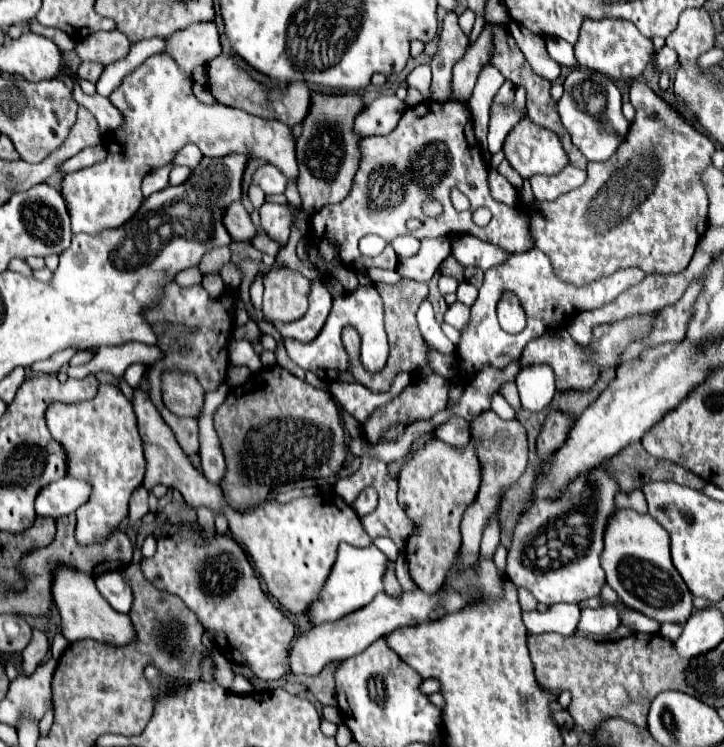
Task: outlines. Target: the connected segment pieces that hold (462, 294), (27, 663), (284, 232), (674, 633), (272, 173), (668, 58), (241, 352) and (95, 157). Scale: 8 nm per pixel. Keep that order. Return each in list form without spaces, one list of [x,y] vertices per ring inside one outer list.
[[[462,282],[462,284],[458,286],[458,292],[456,292],[456,296],[458,296],[458,300],[460,300],[462,304],[466,304],[466,306],[472,306],[472,304],[474,304],[474,300],[476,300],[476,296],[478,296],[478,290],[476,290],[472,284],[468,284],[468,282]]]
[[[34,630],[32,634],[32,642],[24,648],[22,652],[22,676],[32,676],[32,672],[36,670],[36,666],[40,664],[40,660],[46,658],[46,652],[48,652],[50,644],[46,640],[46,636],[38,630]]]
[[[266,202],[260,208],[260,220],[266,234],[278,242],[288,242],[288,236],[294,226],[298,226],[300,232],[308,230],[308,214],[300,212],[296,216],[288,206],[282,206],[282,204]]]
[[[664,623],[661,625],[659,634],[668,638],[670,641],[675,642],[682,633],[683,625]]]
[[[272,164],[258,168],[252,182],[258,184],[266,194],[284,194],[284,190],[288,186],[288,178]]]
[[[664,46],[664,48],[658,52],[658,56],[656,56],[656,62],[658,62],[660,68],[670,68],[670,66],[676,64],[676,60],[678,60],[676,52],[674,52],[672,48],[668,48],[668,46]]]
[[[234,339],[228,348],[229,367],[248,366],[252,372],[258,372],[262,368],[260,358],[254,354],[252,345],[244,339]]]
[[[98,144],[98,146],[94,146],[94,148],[84,148],[80,154],[72,156],[70,160],[66,160],[66,162],[58,168],[58,172],[76,172],[76,170],[86,168],[86,166],[92,166],[92,164],[104,160],[104,158],[106,158],[106,148],[104,148],[102,144]]]

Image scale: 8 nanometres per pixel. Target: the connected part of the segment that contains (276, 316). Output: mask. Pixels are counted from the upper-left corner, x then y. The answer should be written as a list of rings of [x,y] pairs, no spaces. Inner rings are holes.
[[[286,268],[264,278],[264,316],[268,322],[294,322],[308,310],[310,280]]]

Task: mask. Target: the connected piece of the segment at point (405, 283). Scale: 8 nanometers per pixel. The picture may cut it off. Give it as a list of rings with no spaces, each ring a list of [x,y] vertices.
[[[402,278],[398,284],[376,284],[376,288],[380,288],[380,296],[384,300],[384,318],[386,318],[386,332],[388,332],[388,342],[390,342],[390,356],[388,356],[384,370],[375,376],[369,376],[369,372],[363,368],[360,362],[360,347],[357,345],[357,343],[361,343],[360,336],[355,328],[346,326],[343,329],[342,342],[349,355],[350,370],[355,381],[364,384],[368,390],[388,392],[388,388],[392,386],[392,380],[398,372],[402,372],[402,370],[420,370],[420,372],[432,370],[428,364],[428,346],[416,324],[416,310],[422,304],[422,300],[428,296],[428,284],[420,284],[420,282]]]

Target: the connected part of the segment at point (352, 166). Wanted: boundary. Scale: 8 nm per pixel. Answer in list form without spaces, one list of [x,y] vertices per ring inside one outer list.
[[[312,90],[308,118],[302,122],[302,134],[296,140],[298,160],[298,192],[308,214],[318,212],[326,204],[338,204],[352,188],[352,178],[360,162],[360,136],[352,132],[354,116],[364,108],[362,96],[354,92],[326,94]]]

